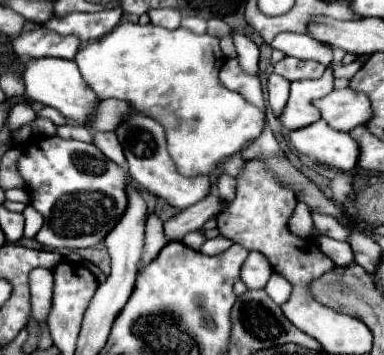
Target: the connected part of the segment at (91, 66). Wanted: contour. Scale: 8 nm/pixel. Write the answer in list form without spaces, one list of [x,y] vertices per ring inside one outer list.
[[[120,23],[116,25],[106,37],[100,37],[84,49],[80,49],[74,57],[76,65],[84,81],[90,89],[106,100],[114,97],[122,101],[130,101],[136,111],[142,115],[154,117],[166,131],[166,145],[172,161],[178,167],[178,173],[192,177],[192,175],[210,175],[216,165],[236,153],[248,139],[256,139],[262,133],[264,113],[252,103],[248,103],[240,93],[226,89],[218,81],[218,71],[224,65],[226,57],[218,47],[218,39],[214,35],[198,35],[190,29],[178,27],[174,31],[158,27],[158,25],[140,25],[140,23]]]

